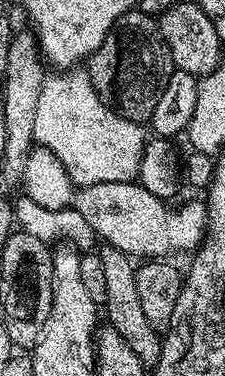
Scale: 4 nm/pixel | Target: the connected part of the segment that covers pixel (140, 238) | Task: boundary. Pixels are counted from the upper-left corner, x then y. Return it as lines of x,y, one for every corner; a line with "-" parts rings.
33,147
26,159
26,167
22,167
19,184
24,185
23,196
34,199
38,207
46,207
50,211
59,211
69,207
75,209
78,215
82,215
82,219
86,219
86,223
96,232
101,242
121,249
133,259
168,259
173,256
171,253
191,254
200,248
200,243
204,240
204,229
208,225
208,211
203,200
188,201
181,209
175,209
165,198
150,195
150,191
146,191
146,187
142,187
136,181
94,183
77,187
69,179
62,163
49,149

